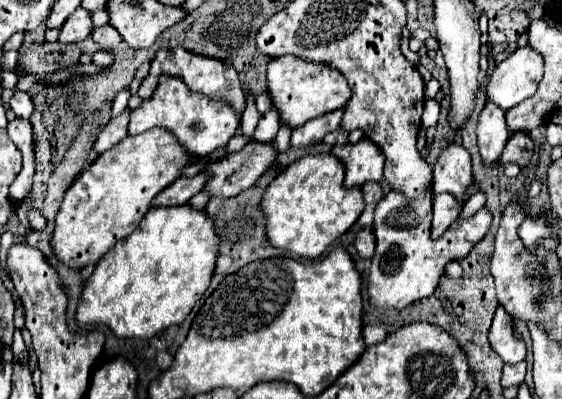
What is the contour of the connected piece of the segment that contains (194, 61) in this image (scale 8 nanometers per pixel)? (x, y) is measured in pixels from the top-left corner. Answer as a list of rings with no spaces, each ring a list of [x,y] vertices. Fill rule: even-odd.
[[[172,47],[172,49],[160,49],[152,61],[152,67],[150,67],[150,75],[142,81],[142,87],[138,91],[138,95],[142,99],[148,99],[154,91],[154,87],[158,85],[156,79],[162,75],[162,73],[168,73],[168,75],[174,75],[174,77],[180,77],[194,93],[204,93],[206,97],[210,99],[224,99],[228,103],[232,103],[232,107],[242,113],[244,111],[244,97],[242,97],[242,89],[240,89],[240,79],[238,79],[238,73],[236,69],[228,63],[228,67],[220,61],[220,59],[212,59],[212,57],[206,57],[206,55],[196,55],[196,53],[190,53],[182,47]]]

